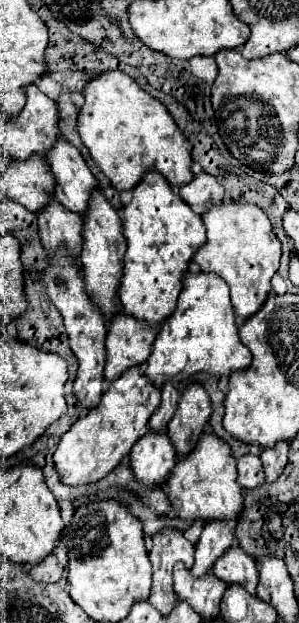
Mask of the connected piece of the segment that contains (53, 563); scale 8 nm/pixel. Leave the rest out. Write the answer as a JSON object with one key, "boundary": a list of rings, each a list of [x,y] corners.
{"boundary":[[[54,554],[46,556],[40,564],[36,566],[28,566],[28,574],[36,580],[36,582],[58,582],[62,578],[62,570],[64,566],[60,566],[60,562],[56,560]]]}

